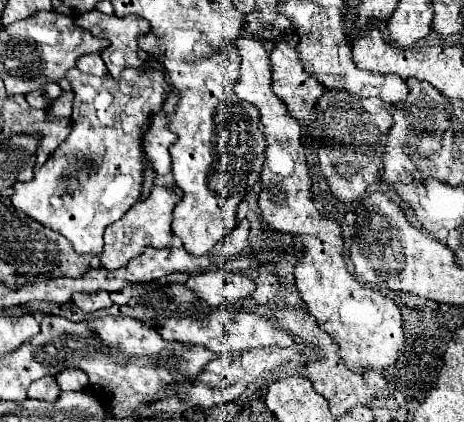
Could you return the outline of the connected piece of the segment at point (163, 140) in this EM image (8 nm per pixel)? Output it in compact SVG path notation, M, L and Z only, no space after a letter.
M170 85L168 87L166 105L154 117L152 129L144 137L144 151L146 151L146 157L150 159L152 169L156 171L156 175L170 175L172 173L172 163L170 163L168 147L176 141L176 133L168 129L166 121L168 121L168 115L174 111L176 103L178 103L178 91Z

